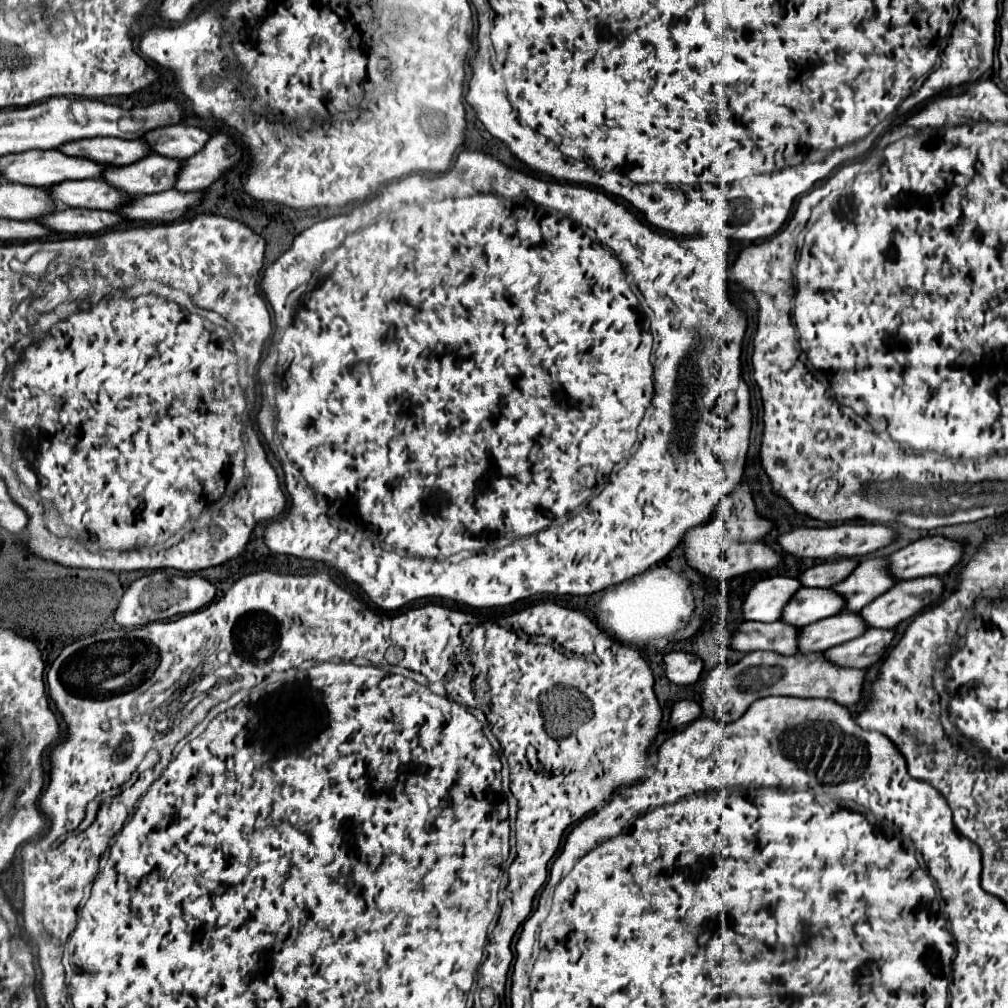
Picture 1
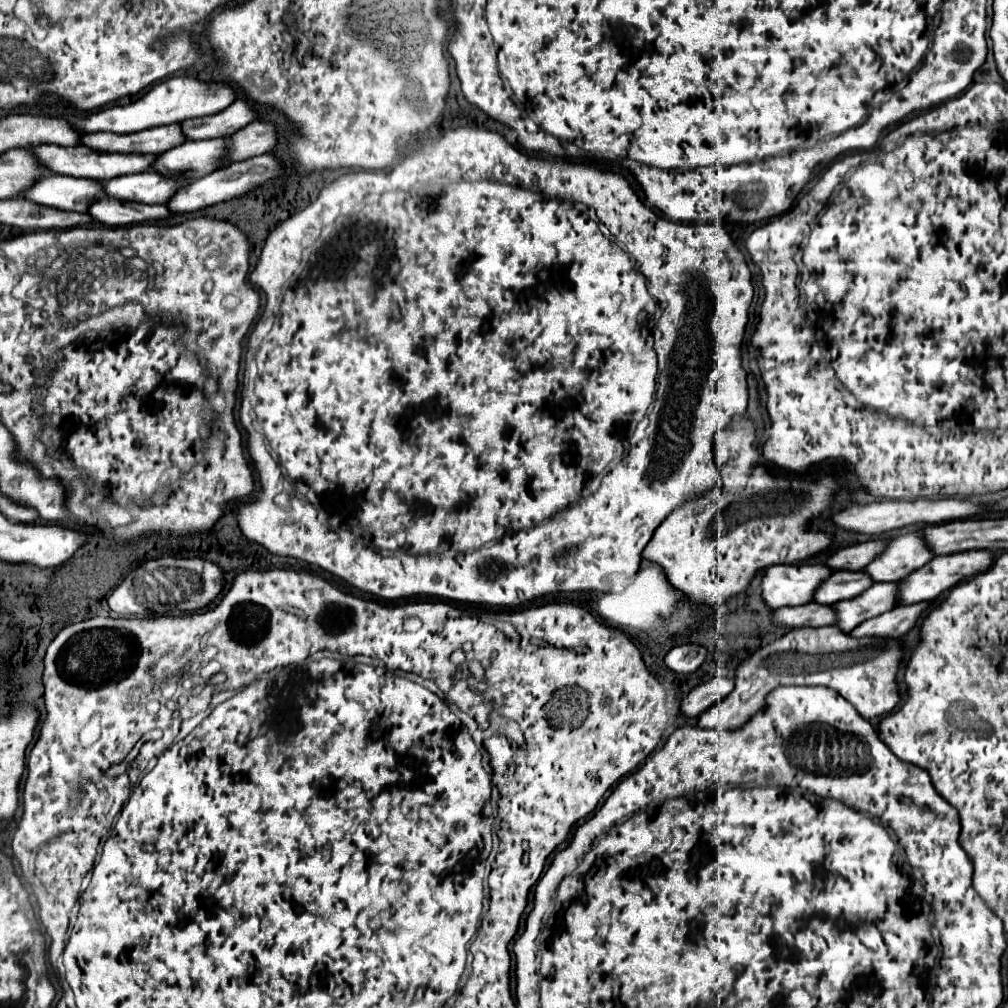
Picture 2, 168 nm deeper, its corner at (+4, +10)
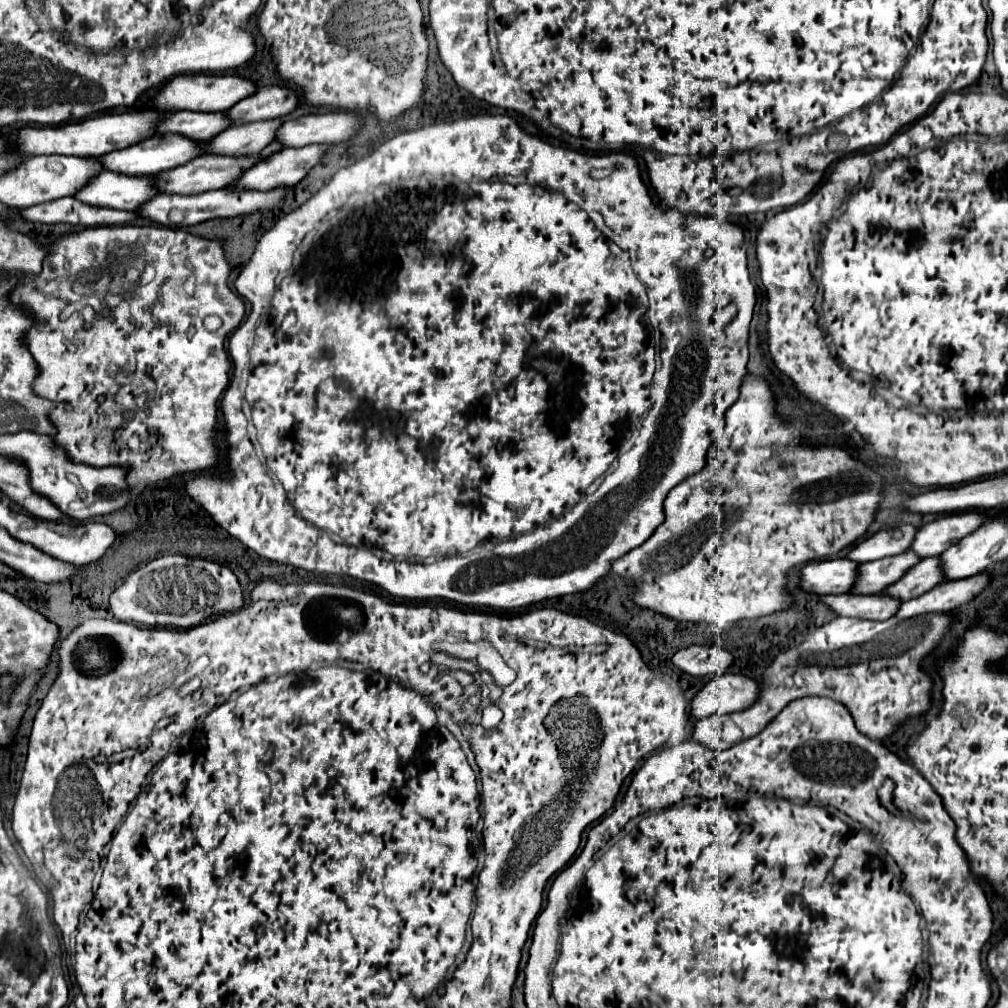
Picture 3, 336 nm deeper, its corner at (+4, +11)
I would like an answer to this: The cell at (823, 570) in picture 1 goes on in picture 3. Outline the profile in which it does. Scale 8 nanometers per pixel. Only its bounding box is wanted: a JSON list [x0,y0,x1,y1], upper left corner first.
[847,525,915,563]

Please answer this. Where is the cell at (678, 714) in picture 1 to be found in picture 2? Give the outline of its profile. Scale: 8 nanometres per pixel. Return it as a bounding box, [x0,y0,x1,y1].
[681,676,733,716]

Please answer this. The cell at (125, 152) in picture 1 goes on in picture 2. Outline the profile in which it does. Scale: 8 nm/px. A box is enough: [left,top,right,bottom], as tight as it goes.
[83,124,187,154]

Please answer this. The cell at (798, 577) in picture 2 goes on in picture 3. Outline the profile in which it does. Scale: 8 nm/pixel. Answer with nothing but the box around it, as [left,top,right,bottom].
[799,557,859,595]

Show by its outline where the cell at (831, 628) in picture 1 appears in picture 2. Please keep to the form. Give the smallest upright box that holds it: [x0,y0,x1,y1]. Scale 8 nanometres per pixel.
[833,582,897,632]

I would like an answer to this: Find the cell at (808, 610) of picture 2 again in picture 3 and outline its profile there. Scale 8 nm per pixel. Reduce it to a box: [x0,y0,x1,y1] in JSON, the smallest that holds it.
[821,593,901,621]

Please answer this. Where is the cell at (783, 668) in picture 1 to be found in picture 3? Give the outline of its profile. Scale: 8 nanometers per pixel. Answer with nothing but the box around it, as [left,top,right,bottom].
[693,613,953,751]

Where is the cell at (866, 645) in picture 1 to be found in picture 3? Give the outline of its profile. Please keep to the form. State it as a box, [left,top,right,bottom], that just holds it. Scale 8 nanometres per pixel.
[897,573,987,619]

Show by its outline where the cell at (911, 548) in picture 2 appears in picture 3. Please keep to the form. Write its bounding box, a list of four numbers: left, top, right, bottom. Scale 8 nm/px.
[909,513,985,559]

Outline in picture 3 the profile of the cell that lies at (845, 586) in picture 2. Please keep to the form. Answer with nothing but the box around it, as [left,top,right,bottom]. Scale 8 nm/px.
[849,553,917,595]

